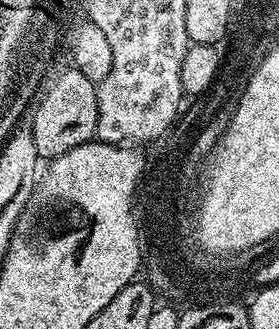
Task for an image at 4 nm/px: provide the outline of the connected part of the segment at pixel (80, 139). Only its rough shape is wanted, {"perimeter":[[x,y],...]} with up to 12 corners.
{"perimeter":[[78,68],[45,85],[32,115],[54,161],[97,133],[97,87]]}

